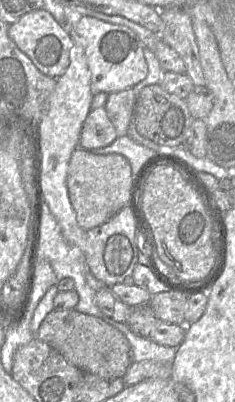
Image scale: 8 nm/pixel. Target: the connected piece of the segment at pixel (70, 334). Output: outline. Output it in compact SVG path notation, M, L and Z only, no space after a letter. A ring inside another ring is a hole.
M75 309L52 310L41 323L36 337L54 347L72 365L108 381L123 378L133 363L133 351L126 336L103 319Z

